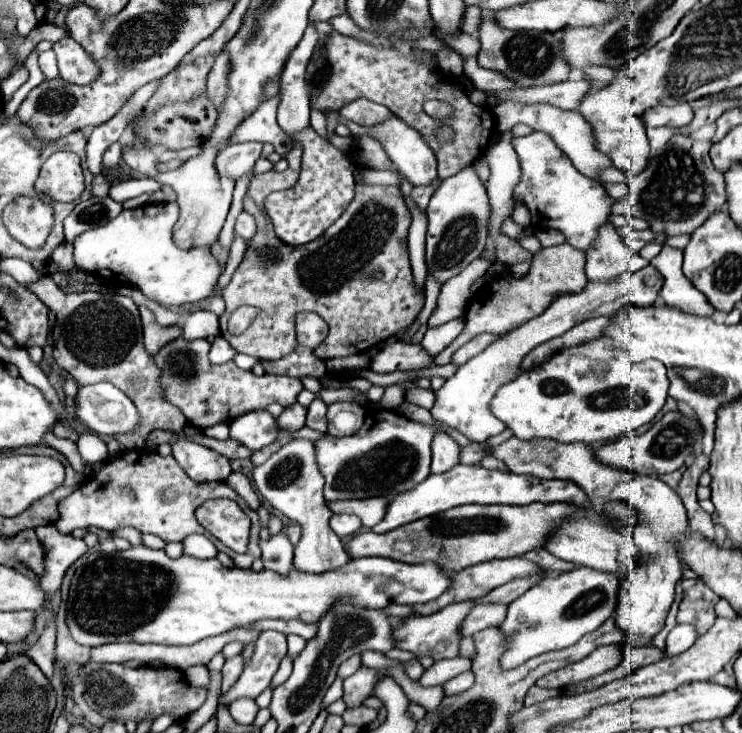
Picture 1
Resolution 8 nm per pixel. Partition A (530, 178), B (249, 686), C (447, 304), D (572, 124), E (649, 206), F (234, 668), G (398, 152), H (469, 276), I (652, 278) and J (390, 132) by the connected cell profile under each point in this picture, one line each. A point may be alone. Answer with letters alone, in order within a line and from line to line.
A
B
C H
D
E
F
G J
I

